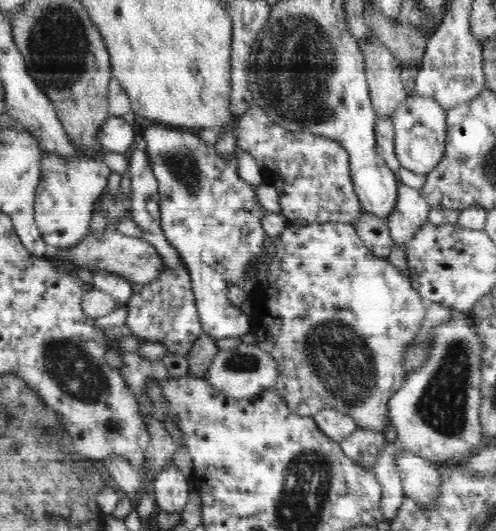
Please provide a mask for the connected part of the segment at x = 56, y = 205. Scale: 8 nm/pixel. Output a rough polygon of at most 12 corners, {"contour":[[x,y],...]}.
{"contour":[[44,153],[35,201],[55,250],[89,233],[111,169]]}

